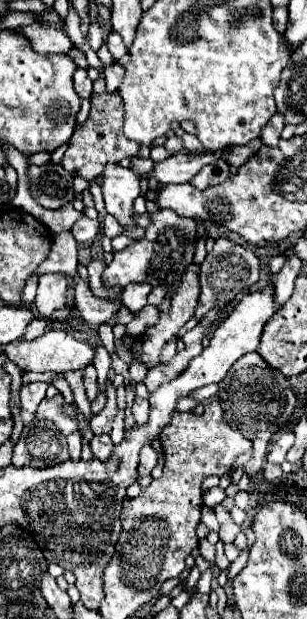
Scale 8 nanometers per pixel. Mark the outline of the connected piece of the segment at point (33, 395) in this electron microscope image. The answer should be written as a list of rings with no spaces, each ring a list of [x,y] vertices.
[[[40,381],[24,383],[22,389],[20,389],[20,403],[22,403],[22,409],[26,409],[26,411],[30,411],[30,413],[36,413],[36,407],[38,407],[40,401],[44,399],[48,385],[50,385],[48,381],[46,381],[46,383],[40,383]]]

